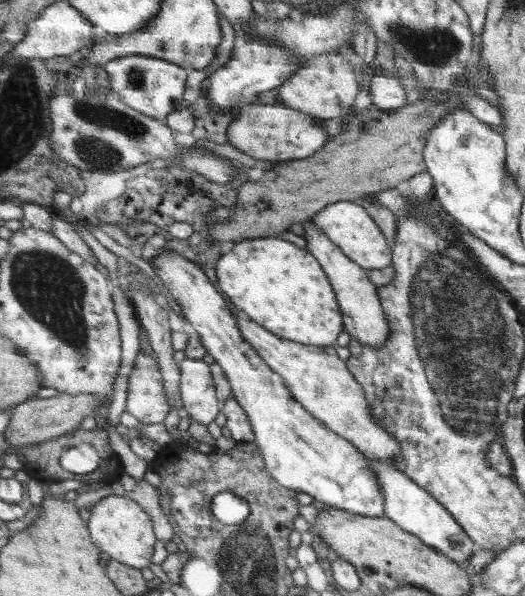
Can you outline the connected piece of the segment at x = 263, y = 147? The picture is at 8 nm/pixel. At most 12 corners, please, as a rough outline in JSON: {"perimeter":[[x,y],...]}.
{"perimeter":[[281,103],[243,106],[227,141],[274,162],[327,143],[315,116]]}

